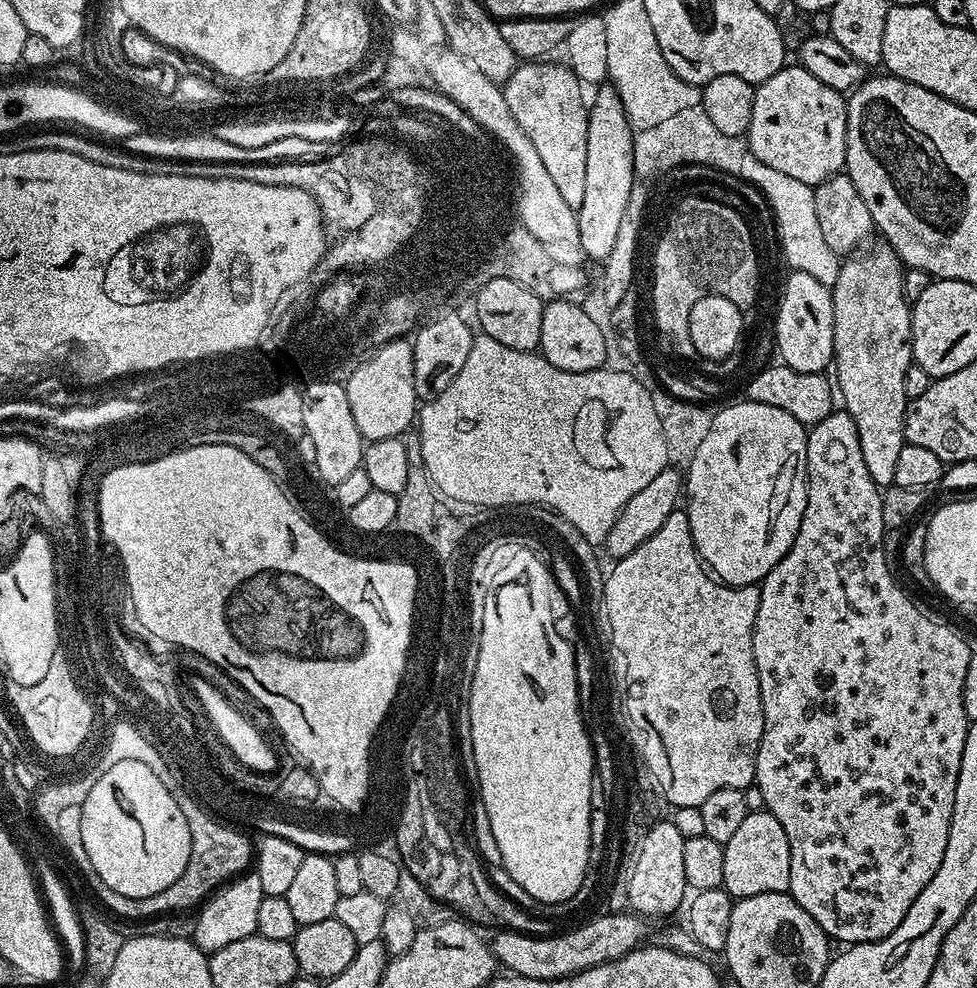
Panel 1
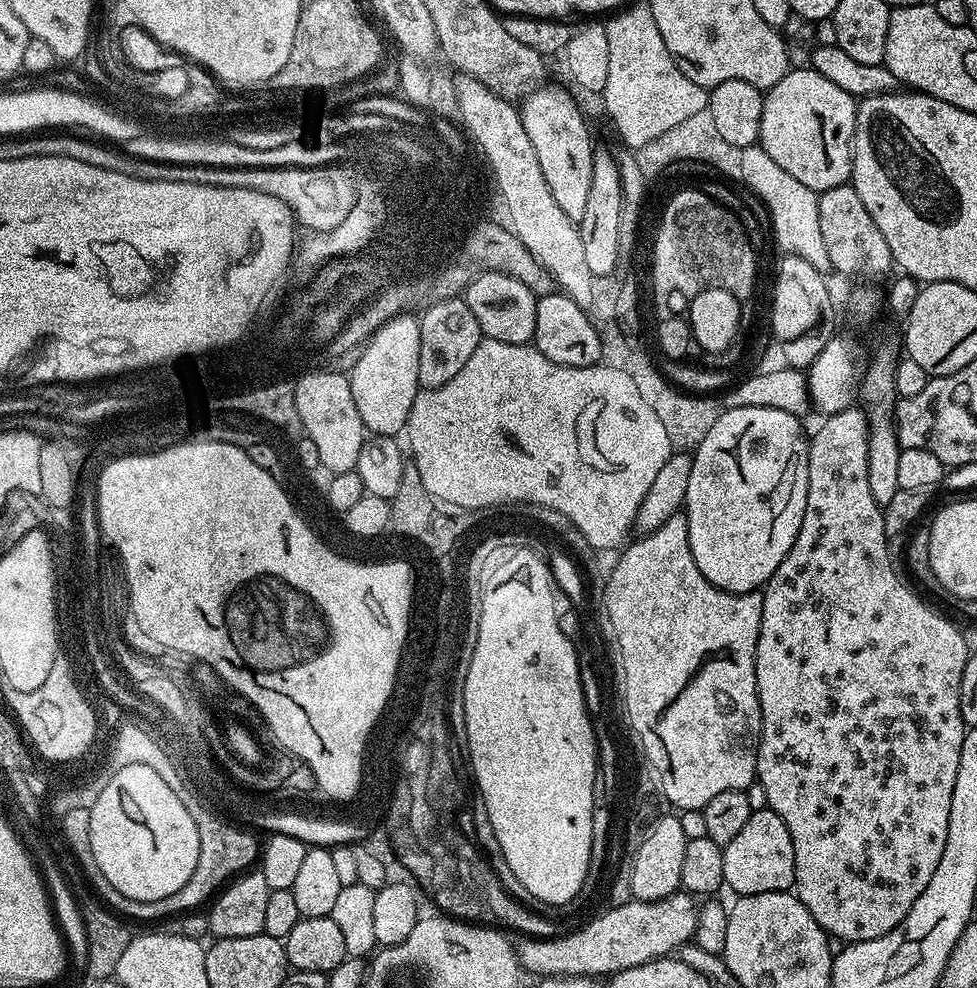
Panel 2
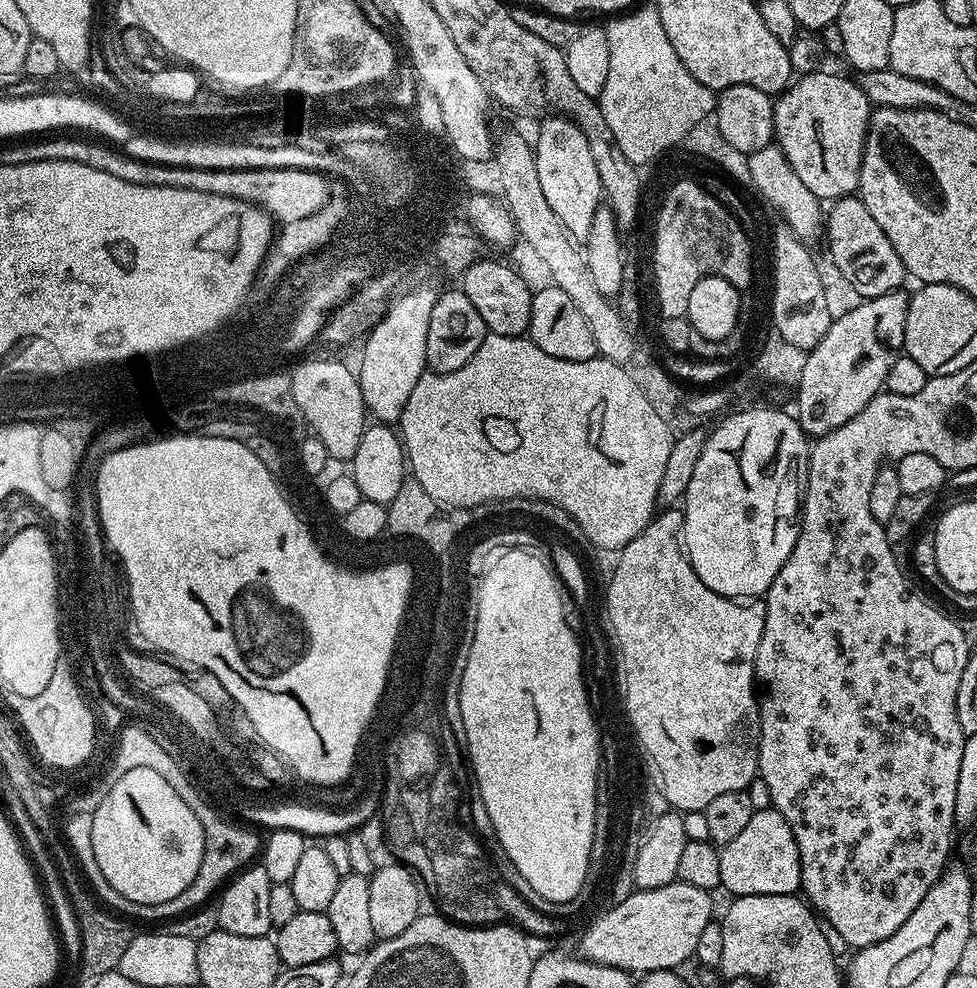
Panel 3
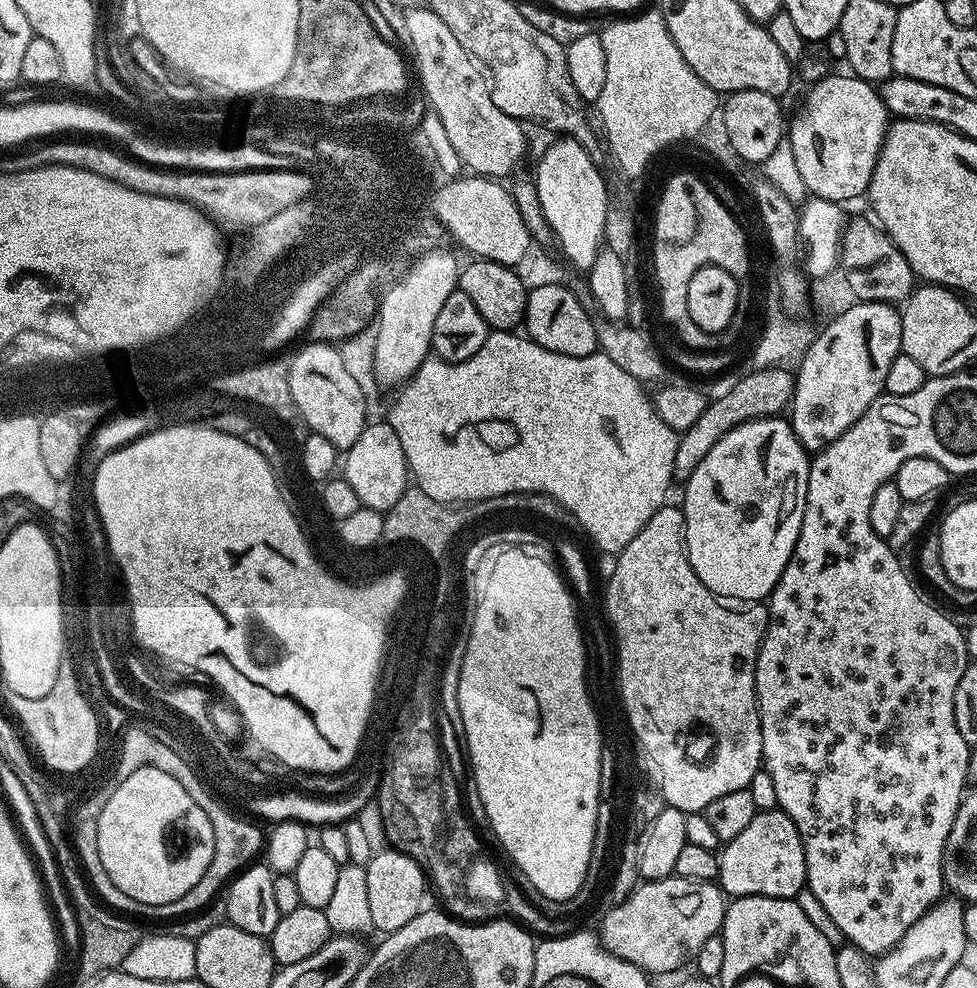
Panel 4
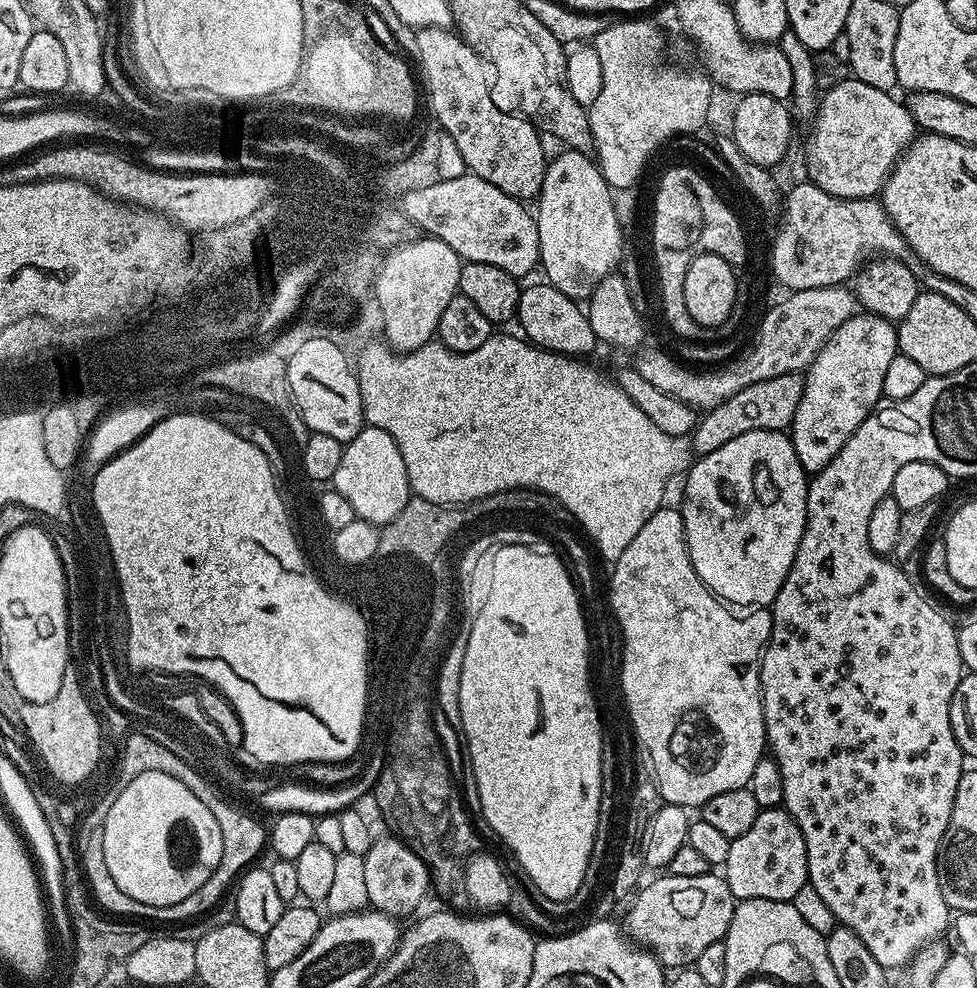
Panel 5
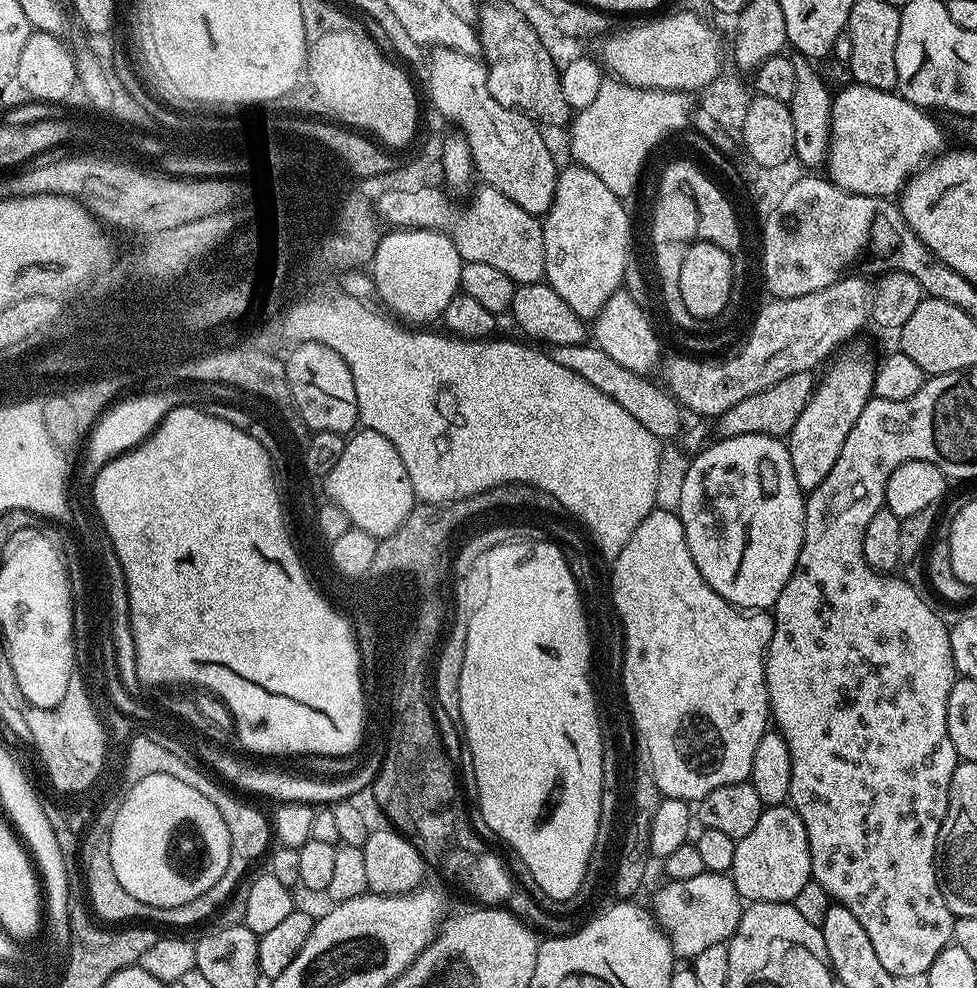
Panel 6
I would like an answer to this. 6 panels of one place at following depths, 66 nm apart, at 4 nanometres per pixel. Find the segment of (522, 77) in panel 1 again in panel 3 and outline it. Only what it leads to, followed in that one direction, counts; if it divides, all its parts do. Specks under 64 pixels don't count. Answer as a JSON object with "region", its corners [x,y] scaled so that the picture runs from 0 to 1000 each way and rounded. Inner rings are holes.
{"region":[[[565,115],[553,123],[547,153],[555,197],[563,213],[571,217],[571,225],[575,225],[581,238],[594,245],[601,244],[608,217],[616,209],[616,187],[612,168],[608,168],[608,156],[604,156],[604,148],[600,148],[600,136],[596,136],[596,132],[580,117]]]}

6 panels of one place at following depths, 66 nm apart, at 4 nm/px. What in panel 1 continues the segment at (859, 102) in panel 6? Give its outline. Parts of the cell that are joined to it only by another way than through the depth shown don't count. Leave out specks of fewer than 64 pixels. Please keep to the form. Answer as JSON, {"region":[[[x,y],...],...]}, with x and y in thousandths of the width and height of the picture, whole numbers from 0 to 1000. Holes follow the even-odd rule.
{"region":[[[822,67],[814,68],[800,68],[796,75],[773,86],[772,115],[768,117],[764,143],[776,164],[834,188],[864,169],[868,106],[865,98],[845,83],[833,79]]]}

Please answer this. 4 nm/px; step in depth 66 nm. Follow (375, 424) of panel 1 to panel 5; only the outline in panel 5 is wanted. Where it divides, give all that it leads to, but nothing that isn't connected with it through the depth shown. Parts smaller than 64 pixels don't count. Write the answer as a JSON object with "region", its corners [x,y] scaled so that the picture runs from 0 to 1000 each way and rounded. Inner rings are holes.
{"region":[[[430,241],[419,247],[410,246],[398,254],[386,277],[386,294],[395,328],[392,343],[412,358],[430,352],[446,340],[452,314],[461,310],[461,302],[471,289],[471,258],[456,245],[445,241]]]}

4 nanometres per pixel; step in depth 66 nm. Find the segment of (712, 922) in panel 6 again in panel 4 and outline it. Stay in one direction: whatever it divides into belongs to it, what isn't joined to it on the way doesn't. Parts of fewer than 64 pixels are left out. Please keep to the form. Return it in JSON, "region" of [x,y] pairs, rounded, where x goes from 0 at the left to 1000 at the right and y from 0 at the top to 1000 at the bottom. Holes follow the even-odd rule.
{"region":[[[691,885],[677,891],[659,891],[651,895],[635,916],[628,917],[616,927],[618,936],[612,939],[612,947],[623,964],[653,978],[658,984],[692,984],[699,976],[707,977],[724,950],[734,946],[740,939],[742,918],[741,900],[728,891],[698,889]]]}

